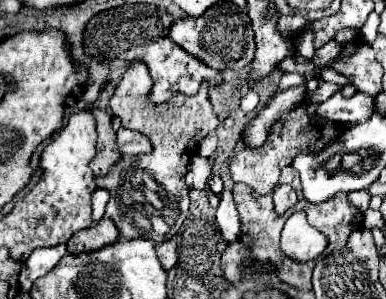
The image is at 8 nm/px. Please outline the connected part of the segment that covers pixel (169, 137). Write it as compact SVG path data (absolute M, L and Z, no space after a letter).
M132 60L126 68L126 72L122 74L120 82L116 84L114 90L114 98L110 98L110 108L114 112L114 116L118 116L122 120L124 128L136 130L140 134L144 134L150 144L152 144L152 152L146 156L136 156L136 158L128 158L128 162L118 162L110 168L108 174L104 176L96 176L94 182L102 188L106 188L110 192L110 202L106 206L106 216L110 216L116 224L116 228L120 230L120 234L124 238L134 238L134 236L146 236L152 242L162 242L168 240L172 236L178 234L182 222L188 216L188 206L190 206L190 198L188 198L188 186L184 182L184 174L186 174L186 164L190 162L190 158L196 154L196 146L198 142L212 132L218 126L218 118L212 110L212 104L208 100L208 84L200 84L198 94L194 96L184 96L182 92L174 94L172 100L164 102L164 104L150 104L146 102L146 92L152 88L152 78L148 74L148 68L142 60Z

